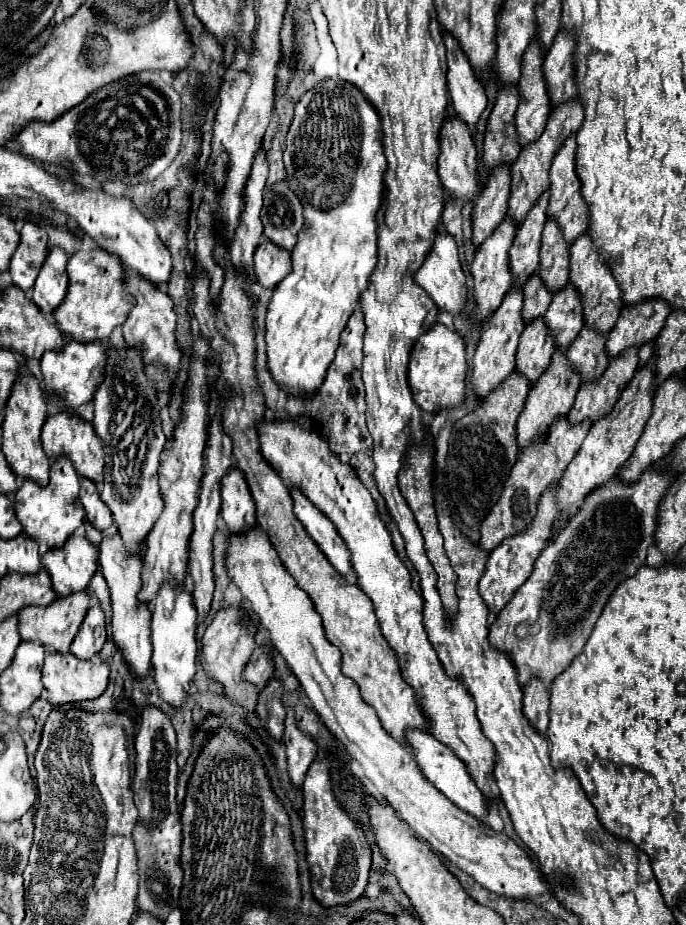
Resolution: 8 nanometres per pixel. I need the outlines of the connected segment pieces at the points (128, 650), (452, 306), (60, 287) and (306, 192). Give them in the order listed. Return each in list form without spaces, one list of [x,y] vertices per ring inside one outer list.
[[[115,531],[113,535],[103,537],[101,547],[99,547],[99,563],[101,563],[101,573],[111,591],[111,601],[113,601],[113,623],[111,623],[113,641],[121,649],[131,671],[143,677],[147,675],[149,665],[151,665],[151,605],[139,603],[137,599],[139,587],[143,585],[141,581],[143,547],[139,547],[137,559],[131,559],[131,555],[123,551],[123,539],[119,539],[119,533]]]
[[[441,231],[435,237],[435,245],[429,251],[423,267],[415,273],[415,283],[419,283],[419,287],[423,287],[433,301],[439,305],[441,311],[447,311],[451,315],[459,315],[465,311],[467,301],[469,301],[469,293],[467,293],[467,277],[461,269],[461,261],[459,261],[459,253],[457,253],[457,243],[455,239],[447,233]]]
[[[53,247],[39,271],[39,277],[33,287],[33,301],[45,313],[53,313],[67,293],[67,253],[59,247]]]
[[[327,79],[307,91],[295,105],[283,163],[289,187],[303,203],[305,229],[299,231],[299,241],[291,251],[293,271],[277,283],[267,307],[267,367],[285,391],[311,395],[323,383],[325,371],[339,347],[339,335],[359,303],[361,293],[367,289],[377,263],[377,213],[383,203],[383,171],[387,169],[379,115],[375,115],[371,103],[363,99],[363,93],[353,83]]]

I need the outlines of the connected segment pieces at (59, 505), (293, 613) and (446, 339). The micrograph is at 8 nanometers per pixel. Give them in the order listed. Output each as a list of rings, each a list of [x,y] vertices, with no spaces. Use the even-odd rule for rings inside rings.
[[[53,459],[47,487],[39,487],[33,479],[25,479],[15,493],[15,513],[29,537],[45,541],[49,547],[61,547],[85,519],[83,505],[79,503],[79,473],[73,463],[67,459]]]
[[[231,467],[231,471],[227,471],[227,475],[223,475],[223,479],[221,479],[221,517],[225,519],[231,533],[245,531],[251,527],[251,531],[247,531],[247,535],[231,535],[229,533],[225,539],[225,543],[227,543],[225,571],[227,571],[229,579],[241,589],[243,597],[247,601],[251,601],[253,611],[261,619],[261,627],[269,629],[269,633],[271,633],[269,639],[271,639],[273,647],[285,657],[285,661],[293,669],[293,675],[299,679],[305,695],[309,697],[309,701],[311,701],[313,709],[317,711],[317,715],[321,717],[321,721],[327,725],[327,729],[333,733],[333,737],[345,745],[351,759],[355,759],[363,767],[365,777],[369,781],[373,781],[373,785],[389,801],[389,805],[401,813],[401,819],[413,829],[413,833],[417,837],[425,839],[437,853],[445,855],[461,871],[471,875],[479,885],[487,887],[489,891],[493,891],[497,895],[511,897],[511,899],[535,899],[539,895],[553,897],[555,887],[573,889],[571,877],[563,877],[559,883],[547,879],[539,871],[539,865],[535,863],[535,859],[529,857],[529,853],[525,853],[525,849],[521,849],[511,837],[507,837],[505,831],[495,831],[487,823],[481,823],[481,821],[487,821],[489,811],[491,811],[491,803],[483,795],[483,791],[479,791],[479,787],[475,787],[475,781],[471,779],[471,775],[467,775],[467,767],[463,767],[463,761],[449,747],[443,747],[443,743],[439,743],[435,737],[431,737],[429,733],[423,733],[419,729],[407,731],[409,747],[419,763],[419,767],[415,767],[415,759],[411,759],[411,751],[407,751],[407,747],[397,743],[383,729],[383,725],[379,723],[379,717],[375,715],[375,709],[371,705],[363,703],[363,697],[359,695],[359,687],[355,687],[355,681],[351,681],[343,675],[339,649],[327,641],[325,631],[323,631],[323,621],[319,619],[319,613],[315,611],[309,595],[295,583],[295,579],[283,567],[275,547],[269,541],[269,535],[261,527],[253,527],[257,523],[255,503],[251,499],[251,491],[247,491],[247,481],[243,479],[243,471],[235,471],[235,467]],[[419,769],[439,791],[435,791],[435,787],[431,787],[431,783],[427,783],[427,779],[423,779],[423,775],[419,775]],[[467,813],[471,813],[471,815],[467,815]]]
[[[435,323],[425,335],[417,339],[411,351],[409,387],[413,391],[413,399],[427,413],[437,413],[441,409],[463,405],[467,399],[467,369],[465,339],[457,331]]]

